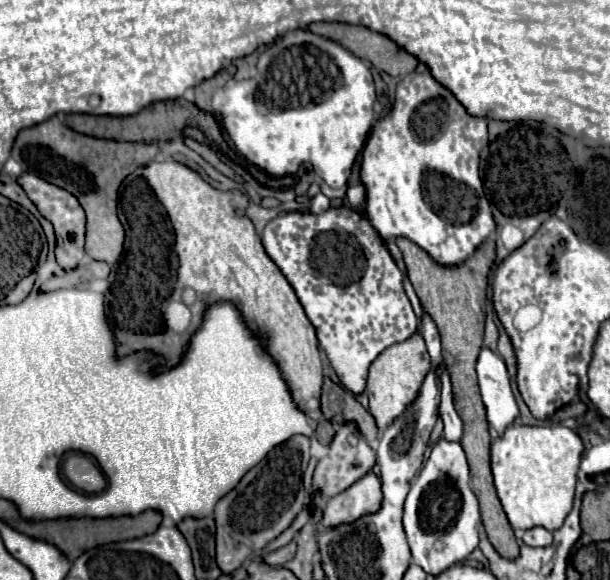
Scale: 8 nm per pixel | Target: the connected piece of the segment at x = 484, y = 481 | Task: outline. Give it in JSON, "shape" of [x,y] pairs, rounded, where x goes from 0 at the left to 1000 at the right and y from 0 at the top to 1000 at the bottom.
{"shape":[[[802,407],[792,414],[792,421],[769,441],[752,462],[726,462],[723,455],[713,455],[700,434],[693,434],[680,417],[667,410],[651,410],[651,424],[661,434],[670,483],[697,531],[697,538],[713,552],[720,576],[723,576],[723,600],[730,614],[730,631],[739,648],[743,662],[743,683],[746,683],[746,707],[752,721],[759,724],[759,755],[756,769],[762,776],[769,810],[772,810],[772,831],[775,848],[789,872],[789,893],[798,914],[798,924],[805,938],[815,945],[815,952],[825,962],[848,962],[851,959],[851,938],[841,921],[841,910],[821,876],[821,866],[811,852],[808,821],[802,807],[802,734],[795,724],[795,703],[785,683],[782,648],[779,648],[779,624],[792,593],[792,562],[795,562],[795,500],[798,500],[798,472],[811,448],[811,414]]]}

